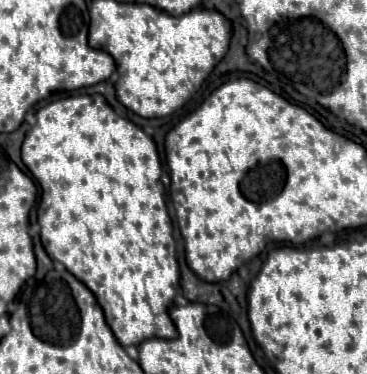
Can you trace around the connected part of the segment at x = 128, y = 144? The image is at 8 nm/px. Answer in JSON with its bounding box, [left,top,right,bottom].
[21,94,179,346]

